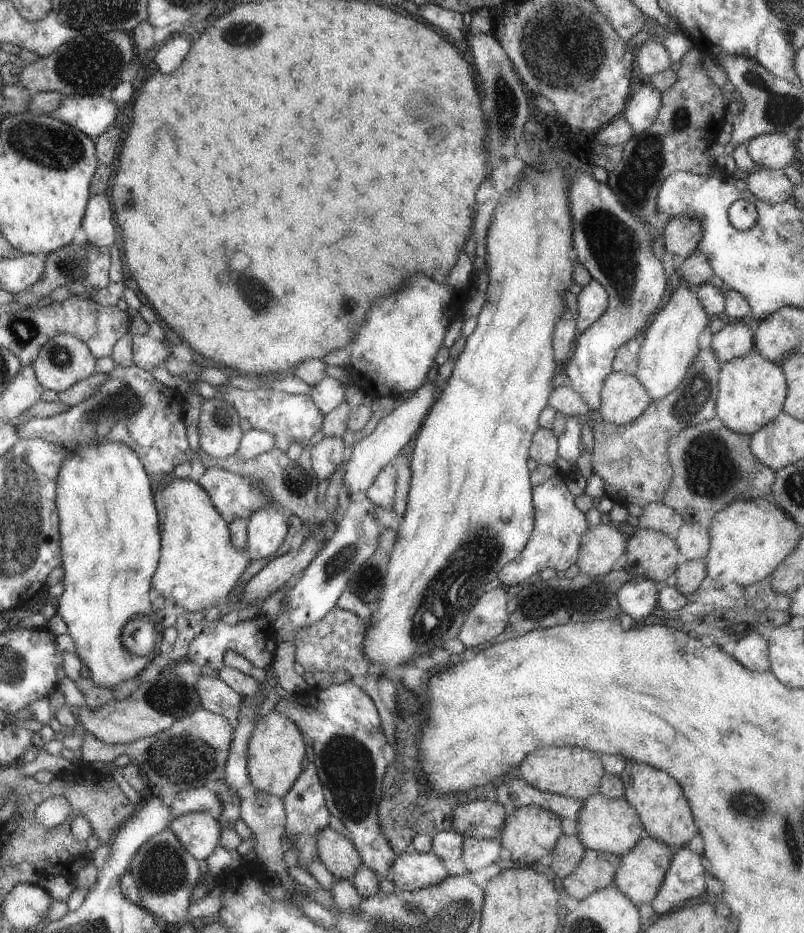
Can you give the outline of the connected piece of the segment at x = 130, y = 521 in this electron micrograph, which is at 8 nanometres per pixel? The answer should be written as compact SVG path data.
M109 436L106 442L96 442L96 444L84 444L84 446L76 446L76 450L70 451L70 456L64 458L62 466L60 466L60 476L58 476L58 484L56 484L56 510L59 515L59 532L60 532L60 551L62 552L62 569L64 576L64 594L55 600L56 613L68 626L67 634L71 636L75 644L76 654L80 658L82 665L90 671L90 680L102 688L112 688L116 690L118 684L126 682L126 680L137 680L138 674L148 667L148 664L156 658L156 652L162 648L163 643L160 637L160 630L156 627L153 616L152 601L155 593L152 589L152 576L156 572L160 557L161 537L160 522L158 512L155 506L153 490L150 479L146 470L142 466L142 462L138 460L136 452L120 442L116 442L113 436Z

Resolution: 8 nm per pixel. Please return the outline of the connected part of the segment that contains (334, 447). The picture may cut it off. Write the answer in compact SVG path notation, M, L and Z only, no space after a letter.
M326 436L311 448L312 469L319 480L328 479L342 462L349 450L340 436Z

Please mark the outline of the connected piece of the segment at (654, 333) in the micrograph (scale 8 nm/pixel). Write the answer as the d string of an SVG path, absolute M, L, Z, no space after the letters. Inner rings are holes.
M675 271L670 276L669 284L672 291L664 306L658 309L654 320L644 329L644 342L638 353L638 367L634 378L644 386L644 392L652 398L652 403L671 396L684 380L692 360L700 350L698 336L708 328L712 319L706 314L698 295L686 281Z

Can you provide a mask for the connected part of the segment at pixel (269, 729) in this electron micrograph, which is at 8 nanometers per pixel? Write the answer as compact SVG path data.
M275 709L267 712L254 726L246 755L249 788L277 798L283 798L290 791L307 763L306 742L302 738L302 732L288 716Z

